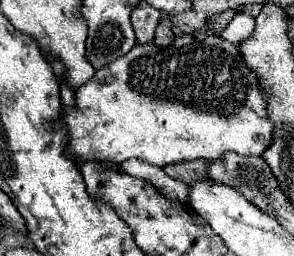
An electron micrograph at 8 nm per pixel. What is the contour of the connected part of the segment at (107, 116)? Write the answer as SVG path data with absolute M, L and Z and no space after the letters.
M208 36L184 48L158 48L156 44L136 44L128 54L110 66L96 70L94 78L76 90L76 104L66 106L60 114L68 134L66 156L74 162L124 162L130 158L154 166L166 166L184 160L216 160L232 150L242 156L260 156L272 140L272 122L266 116L266 100L256 76L238 56L238 48L218 36Z

